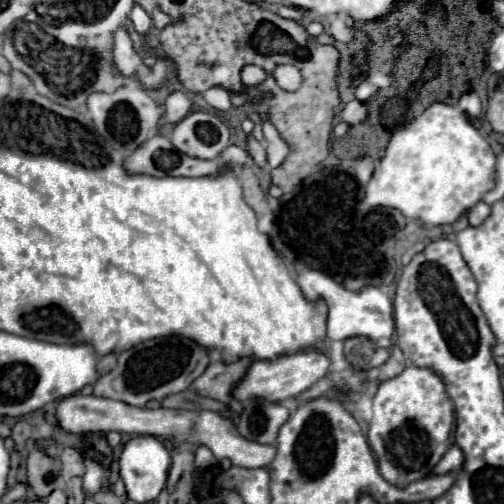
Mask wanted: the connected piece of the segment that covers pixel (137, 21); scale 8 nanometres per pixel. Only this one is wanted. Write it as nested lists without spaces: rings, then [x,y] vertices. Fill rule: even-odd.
[[[134,4],[132,12],[130,12],[130,18],[132,18],[132,22],[134,22],[136,32],[146,38],[146,36],[148,36],[148,30],[150,30],[150,26],[152,26],[152,18],[146,14],[146,10],[144,10],[140,4]]]

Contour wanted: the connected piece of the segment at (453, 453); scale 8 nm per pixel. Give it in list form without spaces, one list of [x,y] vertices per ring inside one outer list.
[[[454,444],[450,446],[450,450],[446,452],[446,456],[442,456],[442,460],[438,462],[438,468],[434,468],[432,474],[448,474],[448,472],[458,472],[462,468],[462,462],[464,462],[464,454],[460,452],[460,448]]]

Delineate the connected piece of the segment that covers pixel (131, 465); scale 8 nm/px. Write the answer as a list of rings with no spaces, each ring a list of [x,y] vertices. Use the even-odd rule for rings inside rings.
[[[134,436],[122,446],[120,458],[128,458],[120,460],[120,478],[126,484],[128,498],[134,502],[150,502],[158,498],[166,484],[166,470],[170,466],[170,452],[166,450],[166,446],[154,436]]]

